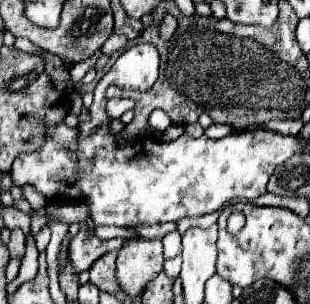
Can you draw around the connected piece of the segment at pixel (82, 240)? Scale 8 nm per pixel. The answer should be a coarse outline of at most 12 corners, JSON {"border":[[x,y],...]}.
{"border":[[79,229],[69,243],[73,271],[87,271],[101,255],[119,251],[123,239],[101,241]]}

